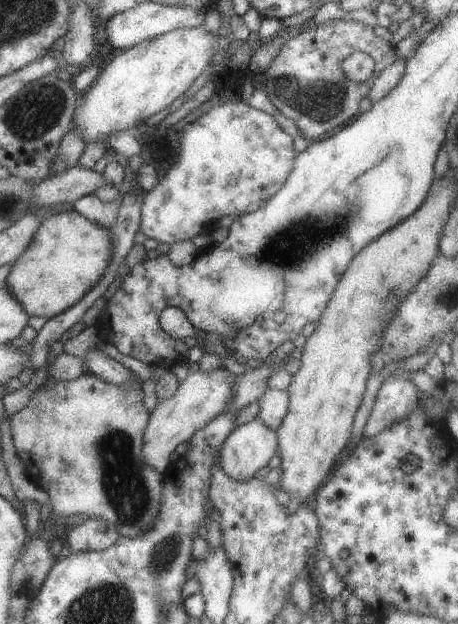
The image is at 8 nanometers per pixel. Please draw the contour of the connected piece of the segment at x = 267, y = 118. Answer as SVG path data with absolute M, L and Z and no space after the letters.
M238 97L210 108L201 116L198 116L198 119L194 120L194 122L181 124L180 131L182 134L180 134L180 140L178 140L178 148L180 148L178 158L176 158L170 169L166 170L166 174L159 177L158 182L148 192L145 192L140 207L139 231L145 237L157 240L159 243L171 245L173 242L191 239L194 235L206 229L207 226L216 224L224 216L236 218L241 214L252 212L261 207L282 186L293 165L294 157L297 155L297 152L292 149L292 137L278 127L272 116L244 104Z

